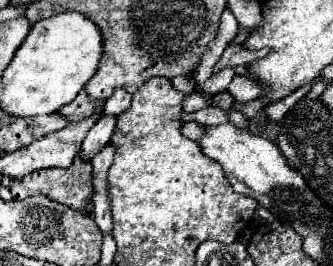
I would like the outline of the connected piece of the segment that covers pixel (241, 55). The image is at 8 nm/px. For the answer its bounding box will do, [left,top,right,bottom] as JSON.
[214,45,270,71]

